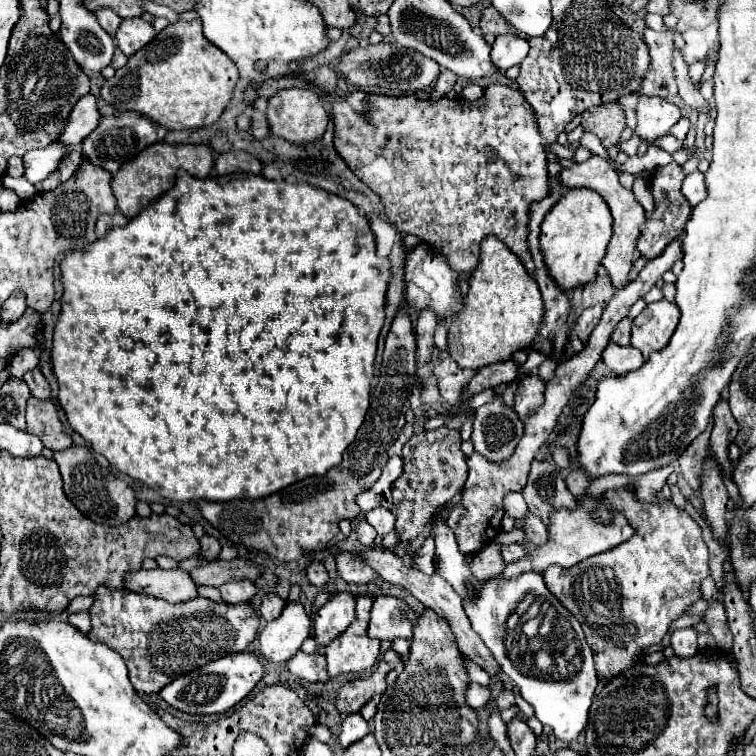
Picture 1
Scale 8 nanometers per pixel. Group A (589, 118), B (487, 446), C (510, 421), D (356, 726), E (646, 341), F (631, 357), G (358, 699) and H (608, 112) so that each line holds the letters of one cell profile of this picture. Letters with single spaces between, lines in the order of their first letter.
A H
B C
D
E
F
G

